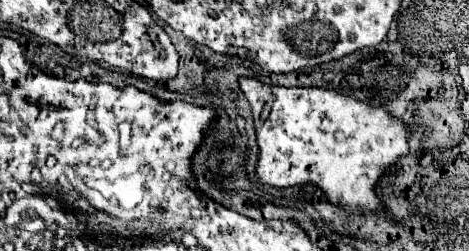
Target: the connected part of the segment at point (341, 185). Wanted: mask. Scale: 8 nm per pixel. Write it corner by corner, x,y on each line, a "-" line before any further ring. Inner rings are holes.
240,78
240,88
252,104
260,158
258,158
258,180
262,184
288,188
300,184
318,184
330,202
340,202
348,208
362,206
370,212
378,210
378,198
372,192
376,180
382,172
396,162
396,158
408,154
408,128
392,118
384,108
374,108
356,98
344,96
336,90
324,88
284,88
284,86
266,86
254,78
-
272,100
272,108
266,120
262,120
264,104

